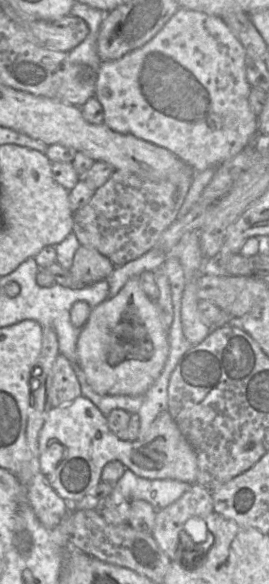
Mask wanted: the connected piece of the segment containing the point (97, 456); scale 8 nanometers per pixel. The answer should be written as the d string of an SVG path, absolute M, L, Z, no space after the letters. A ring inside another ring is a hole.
M84 396L61 406L51 407L39 434L39 465L49 485L62 499L70 503L89 494L102 481L101 473L104 466L113 460L120 461L126 469L146 479L173 479L188 484L195 484L197 480L196 453L168 410L163 410L156 416L144 438L129 441L118 439L110 430L105 415Z

